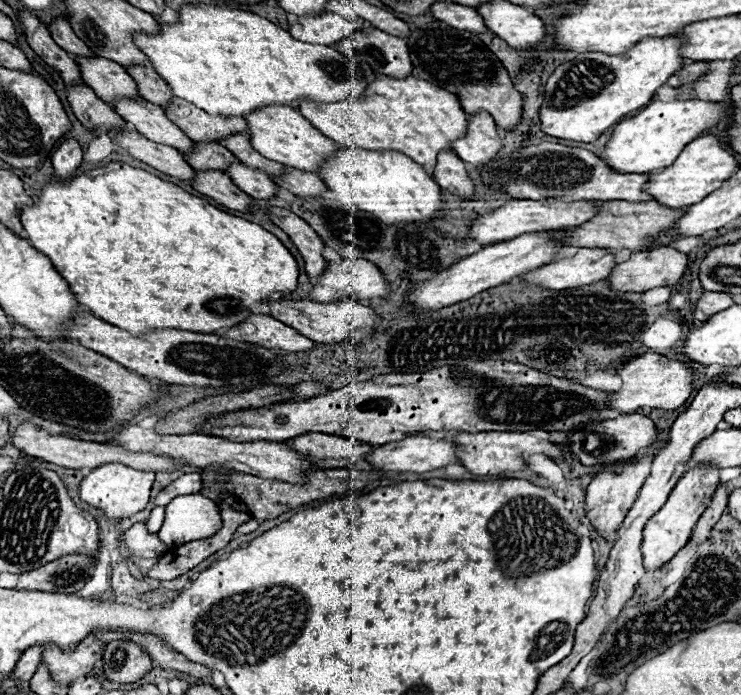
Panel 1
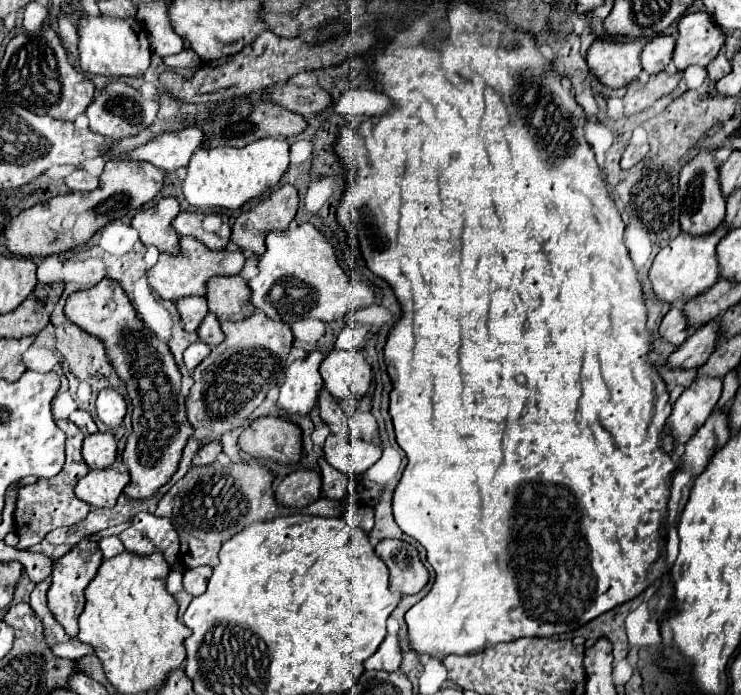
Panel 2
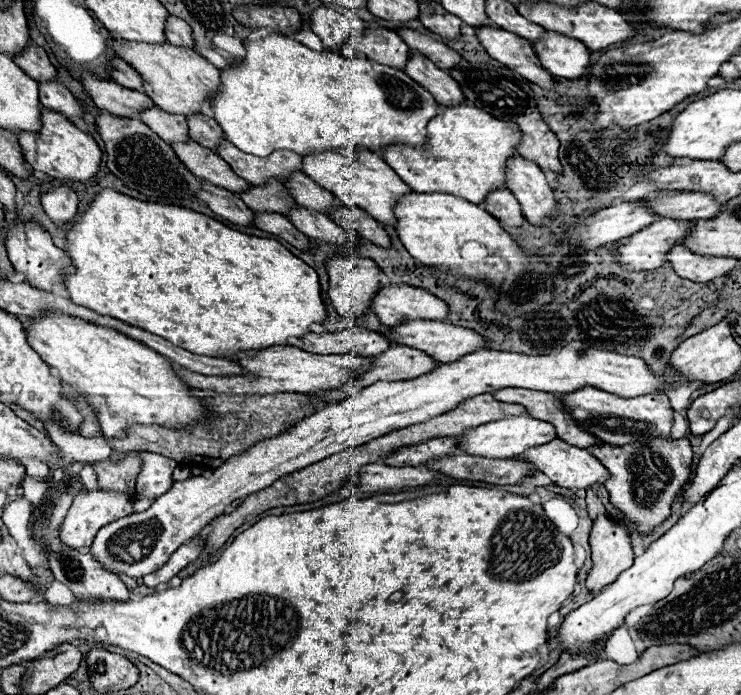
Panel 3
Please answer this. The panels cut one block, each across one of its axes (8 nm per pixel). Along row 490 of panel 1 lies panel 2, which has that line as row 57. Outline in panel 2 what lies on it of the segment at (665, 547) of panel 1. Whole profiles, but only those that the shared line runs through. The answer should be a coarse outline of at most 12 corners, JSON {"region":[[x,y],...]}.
{"region":[[706,12],[684,14],[672,54],[682,72],[708,66],[724,32]]}

